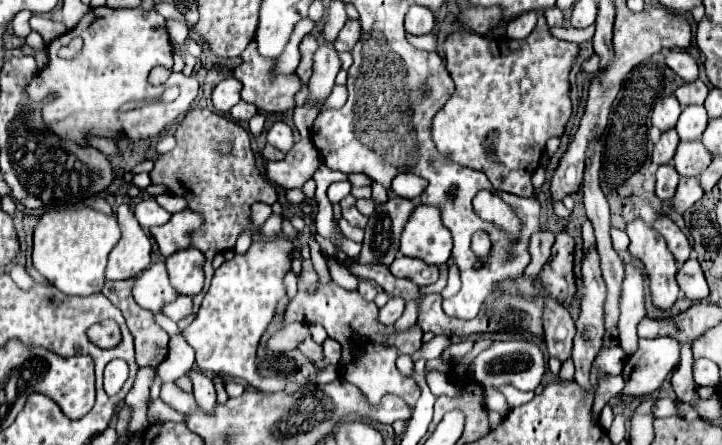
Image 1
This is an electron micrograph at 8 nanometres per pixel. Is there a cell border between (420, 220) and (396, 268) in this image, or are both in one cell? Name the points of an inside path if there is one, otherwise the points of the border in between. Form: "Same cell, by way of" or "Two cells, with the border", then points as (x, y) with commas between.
Two cells, with the border (399, 253), (402, 253), (404, 256), (419, 258), (420, 260), (424, 260), (424, 262), (427, 262), (428, 264), (433, 264), (439, 267)

